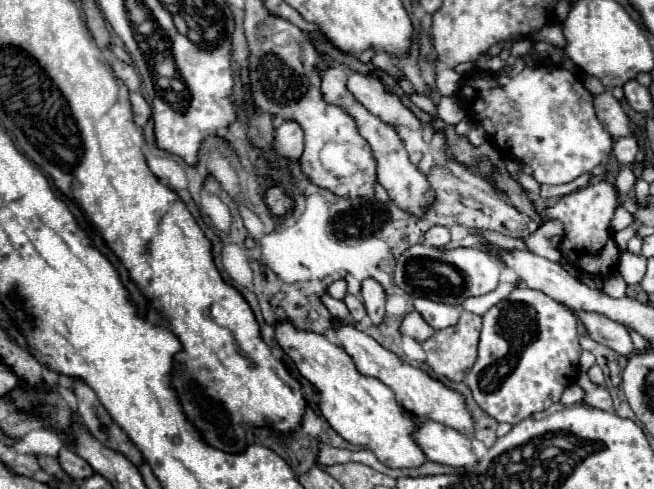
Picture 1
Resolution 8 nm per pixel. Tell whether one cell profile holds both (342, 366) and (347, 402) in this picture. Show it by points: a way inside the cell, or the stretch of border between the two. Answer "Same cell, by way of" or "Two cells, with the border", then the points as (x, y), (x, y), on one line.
Same cell, by way of (339, 384)

